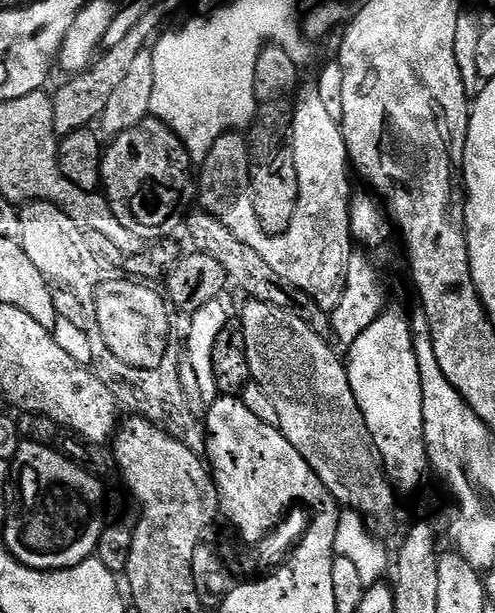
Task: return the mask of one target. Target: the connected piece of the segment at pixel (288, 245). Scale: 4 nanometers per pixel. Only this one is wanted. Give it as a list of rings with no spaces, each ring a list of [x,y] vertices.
[[[310,84],[303,91],[301,90],[296,93],[298,96],[294,105],[295,135],[292,142],[295,145],[296,170],[299,177],[299,199],[288,230],[273,236],[263,233],[251,199],[250,156],[248,143],[242,133],[228,132],[213,144],[207,158],[201,163],[203,171],[197,174],[197,194],[199,190],[199,198],[203,201],[200,202],[202,209],[212,214],[221,224],[225,224],[225,227],[229,228],[238,240],[247,244],[249,248],[253,248],[265,260],[265,263],[273,268],[284,284],[307,293],[324,308],[333,308],[343,295],[343,287],[346,285],[346,268],[353,253],[351,236],[351,199],[353,197],[351,174],[353,178],[353,170],[349,165],[342,125],[329,116],[328,109],[321,100],[321,92],[315,84]]]

